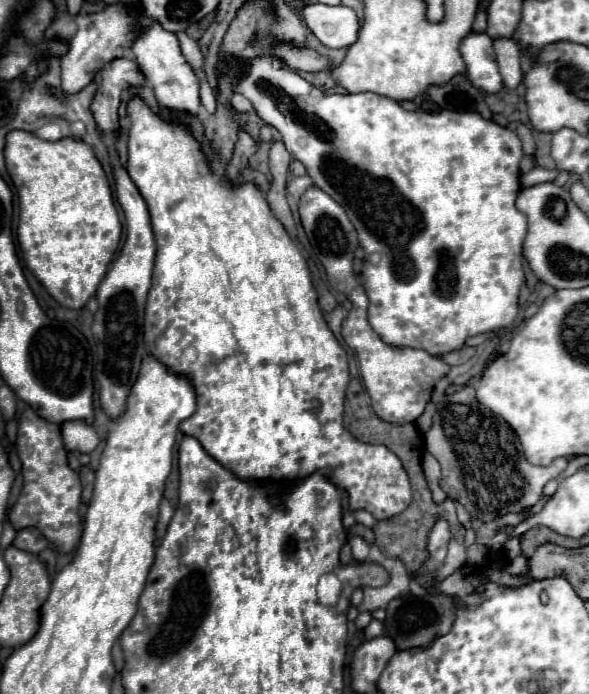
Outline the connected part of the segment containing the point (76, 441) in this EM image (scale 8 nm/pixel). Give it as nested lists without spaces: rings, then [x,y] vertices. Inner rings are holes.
[[[84,421],[62,423],[62,437],[68,451],[80,451],[80,453],[92,453],[100,443],[96,431]]]

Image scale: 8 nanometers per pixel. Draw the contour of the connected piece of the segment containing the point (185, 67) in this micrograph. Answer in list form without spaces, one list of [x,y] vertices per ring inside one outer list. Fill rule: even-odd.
[[[154,21],[150,27],[140,29],[140,33],[136,35],[136,39],[132,43],[132,53],[136,57],[140,71],[146,75],[146,81],[152,85],[154,95],[162,109],[174,109],[174,111],[198,115],[200,81],[198,81],[194,69],[190,67],[190,63],[184,59],[176,33],[166,31],[158,21]]]

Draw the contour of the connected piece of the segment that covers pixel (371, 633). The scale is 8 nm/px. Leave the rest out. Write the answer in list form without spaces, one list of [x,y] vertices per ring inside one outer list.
[[[373,619],[371,623],[363,630],[365,639],[372,639],[384,634],[384,625],[381,621]]]

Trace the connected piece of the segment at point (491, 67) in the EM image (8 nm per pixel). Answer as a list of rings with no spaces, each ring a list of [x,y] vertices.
[[[470,33],[460,45],[460,53],[466,63],[468,79],[474,87],[486,93],[498,93],[502,89],[494,43],[486,33]]]

